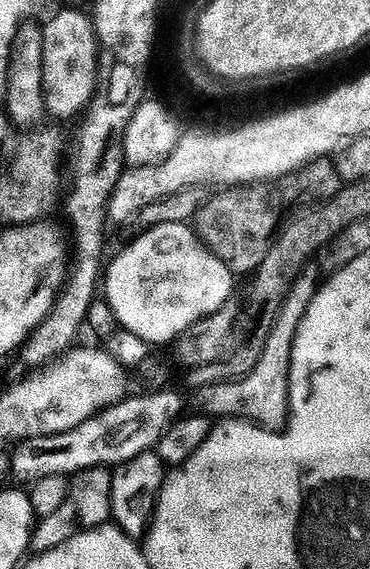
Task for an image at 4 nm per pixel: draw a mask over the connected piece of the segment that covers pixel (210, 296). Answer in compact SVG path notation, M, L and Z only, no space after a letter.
M188 223L184 224L155 224L144 229L145 232L138 238L134 244L129 244L113 261L108 261L107 271L103 276L103 296L109 299L109 308L113 311L113 316L118 320L120 327L129 331L131 334L138 335L150 346L156 346L156 344L165 344L168 342L176 341L178 336L181 336L189 327L193 324L205 320L207 317L215 314L219 311L227 301L234 295L233 283L235 283L235 277L232 270L216 254L211 251L210 248L205 246L205 243L201 241L201 237L197 235L196 231Z

